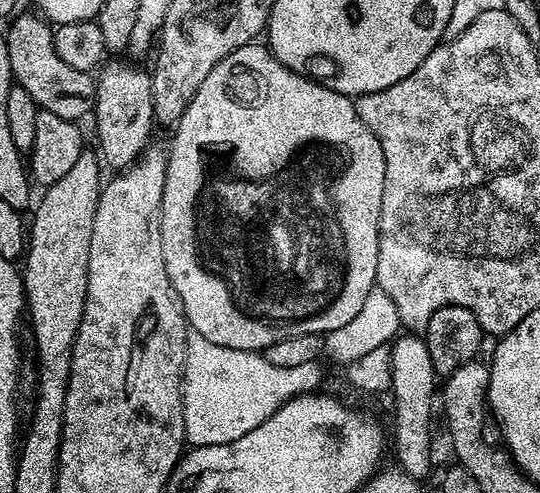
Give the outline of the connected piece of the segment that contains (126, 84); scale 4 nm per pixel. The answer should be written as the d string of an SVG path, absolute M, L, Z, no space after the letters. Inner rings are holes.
M107 61L96 74L92 119L94 118L94 130L98 133L97 153L104 159L107 167L111 166L111 171L121 172L133 166L134 161L145 152L147 146L151 145L150 133L156 130L154 101L150 74L147 71L142 71L140 67L133 66L130 62L109 62Z

